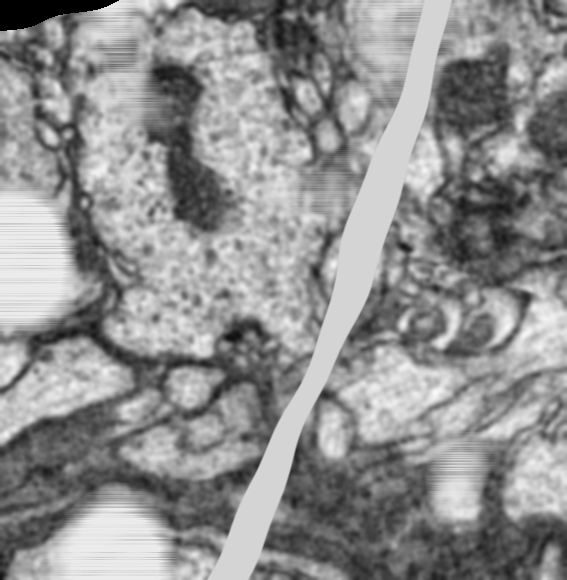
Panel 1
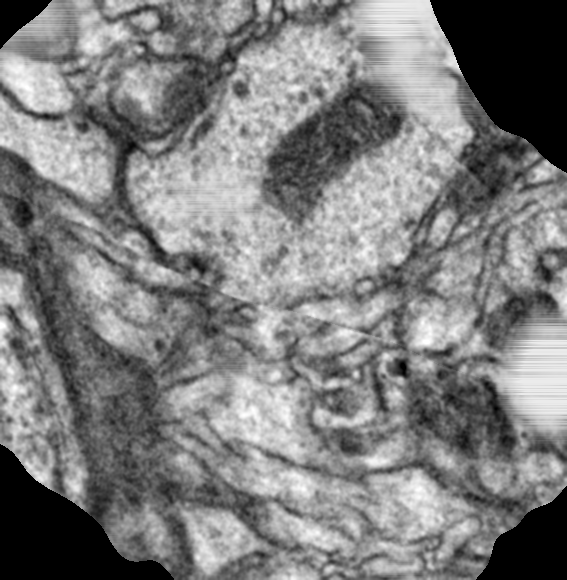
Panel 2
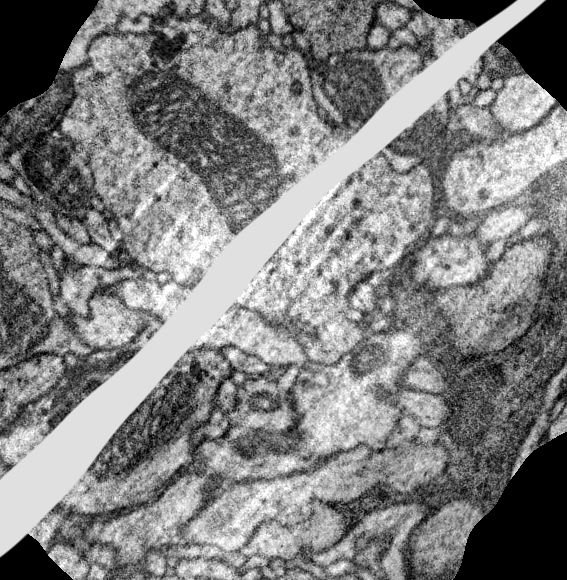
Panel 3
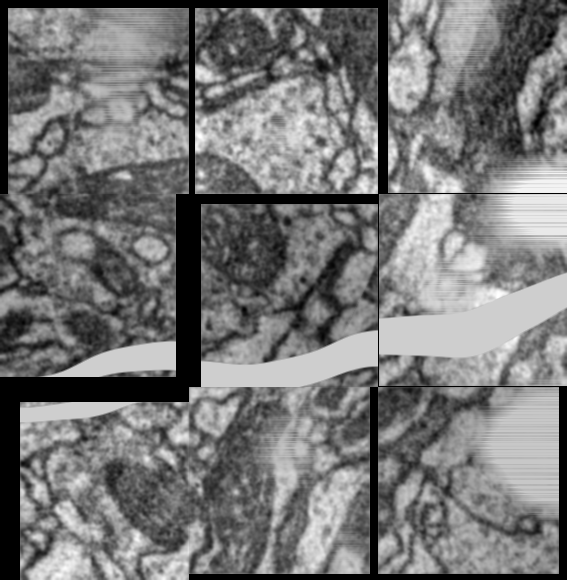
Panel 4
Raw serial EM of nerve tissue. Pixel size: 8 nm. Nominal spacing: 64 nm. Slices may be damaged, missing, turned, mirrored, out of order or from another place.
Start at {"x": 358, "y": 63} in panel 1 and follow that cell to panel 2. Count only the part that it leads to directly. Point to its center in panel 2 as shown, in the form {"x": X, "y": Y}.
{"x": 493, "y": 256}

